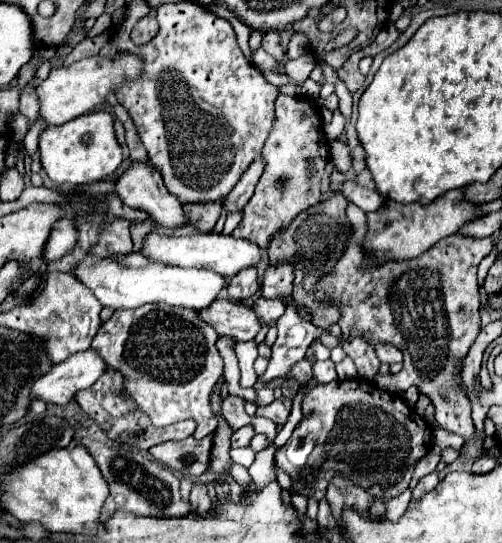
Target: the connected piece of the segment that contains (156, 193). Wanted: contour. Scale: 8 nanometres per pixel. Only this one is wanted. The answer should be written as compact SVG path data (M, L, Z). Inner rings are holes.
M131 164L125 174L119 178L119 182L115 184L115 190L117 194L121 196L121 200L127 204L127 206L133 206L133 208L141 208L141 210L147 210L149 216L163 228L171 228L171 230L177 230L181 226L187 224L187 214L183 212L183 206L181 202L177 200L177 196L169 194L163 180L161 180L161 174L157 168L153 166L147 166L147 164Z

